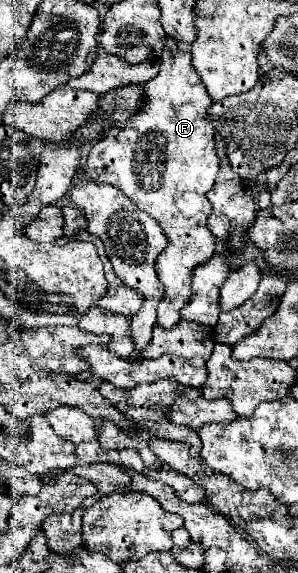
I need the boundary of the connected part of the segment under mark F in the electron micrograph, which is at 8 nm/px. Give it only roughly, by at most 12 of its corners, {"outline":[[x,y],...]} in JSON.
{"outline":[[161,65],[131,123],[85,173],[125,191],[169,239],[157,325],[173,327],[207,229],[219,157],[213,101]]}

